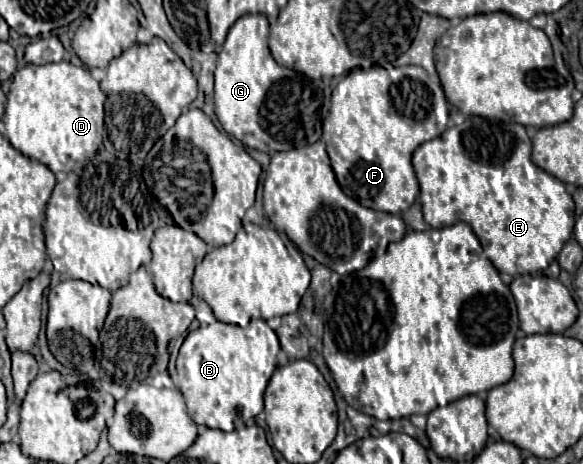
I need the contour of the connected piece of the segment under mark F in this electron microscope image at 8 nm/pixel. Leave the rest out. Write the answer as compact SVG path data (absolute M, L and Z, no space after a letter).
M419 65L404 66L399 83L389 79L389 83L381 83L381 85L377 83L373 91L373 67L353 69L333 89L330 112L322 122L323 132L320 140L326 145L332 169L337 175L341 189L351 199L375 211L403 213L413 205L419 193L419 183L411 167L411 155L423 141L439 137L447 129L447 123L449 123L449 107L438 74L435 81L431 79L431 73L427 73Z

